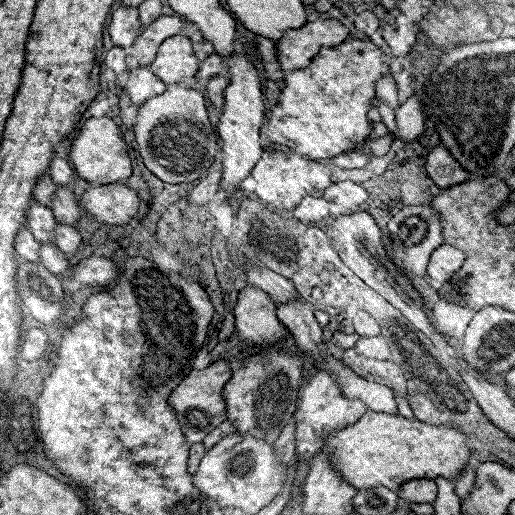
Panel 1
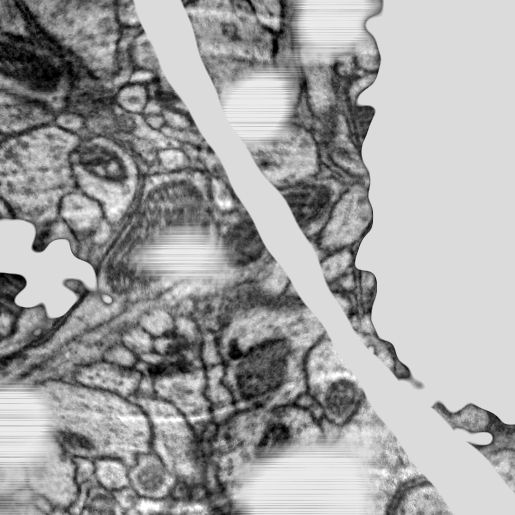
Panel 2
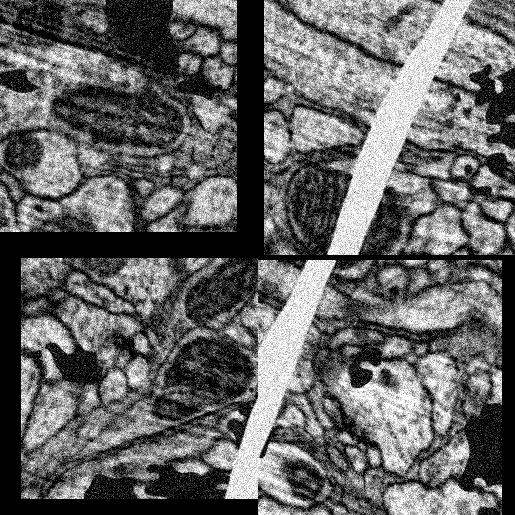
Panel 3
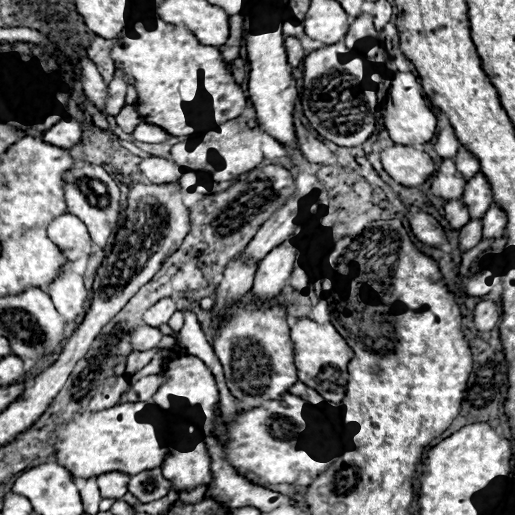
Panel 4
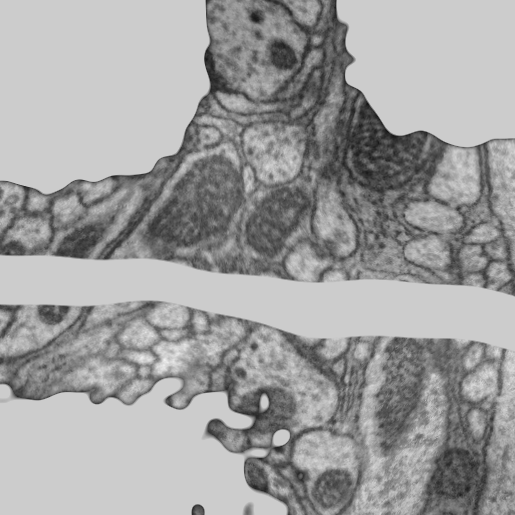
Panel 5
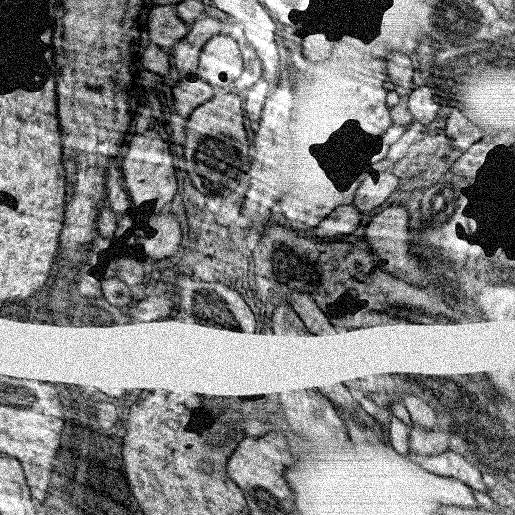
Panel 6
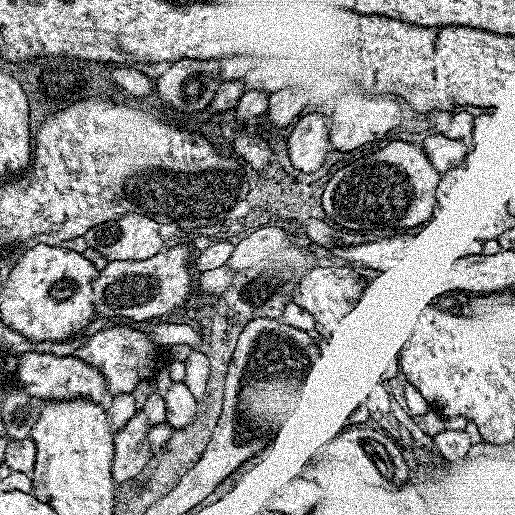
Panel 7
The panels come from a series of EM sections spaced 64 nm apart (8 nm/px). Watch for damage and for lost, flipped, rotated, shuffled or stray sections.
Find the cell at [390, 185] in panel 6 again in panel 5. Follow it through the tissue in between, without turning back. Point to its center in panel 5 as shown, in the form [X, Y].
[208, 136]

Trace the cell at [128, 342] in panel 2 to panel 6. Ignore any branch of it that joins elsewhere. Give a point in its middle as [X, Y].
[422, 442]

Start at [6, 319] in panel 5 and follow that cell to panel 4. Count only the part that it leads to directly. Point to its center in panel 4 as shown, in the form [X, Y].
[6, 372]

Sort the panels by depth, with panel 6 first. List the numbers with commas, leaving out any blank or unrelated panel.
6, 1, 4, 7, 2, 3, 5

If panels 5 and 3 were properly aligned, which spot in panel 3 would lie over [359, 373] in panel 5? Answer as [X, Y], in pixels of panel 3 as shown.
[145, 162]

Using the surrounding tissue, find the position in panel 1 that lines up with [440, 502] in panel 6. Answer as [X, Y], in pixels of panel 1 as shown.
[361, 408]

